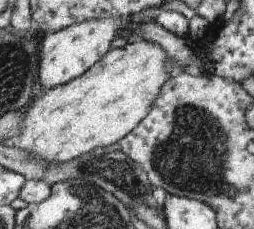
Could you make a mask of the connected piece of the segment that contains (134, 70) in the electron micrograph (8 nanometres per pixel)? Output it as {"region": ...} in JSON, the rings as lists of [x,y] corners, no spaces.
{"region":[[[142,38],[140,42],[129,43],[123,46],[122,48],[115,48],[109,51],[109,54],[105,55],[103,59],[99,63],[96,63],[87,73],[84,73],[81,77],[74,79],[67,83],[67,85],[60,85],[59,87],[54,87],[53,89],[48,89],[45,91],[44,95],[36,98],[32,106],[26,108],[26,114],[22,119],[23,123],[20,127],[19,141],[17,145],[19,148],[29,151],[33,157],[39,157],[39,159],[43,159],[43,161],[47,161],[47,163],[67,163],[67,161],[71,161],[71,159],[77,159],[77,157],[81,157],[81,155],[85,155],[85,153],[89,153],[89,151],[93,151],[95,147],[107,147],[107,145],[113,145],[113,143],[118,143],[121,139],[126,138],[129,133],[136,129],[137,126],[140,125],[141,122],[151,113],[153,109],[153,105],[155,105],[155,101],[157,101],[157,97],[161,95],[161,91],[163,91],[163,86],[169,79],[172,78],[172,75],[167,73],[167,51],[161,47],[161,45],[149,41],[149,39]]]}

